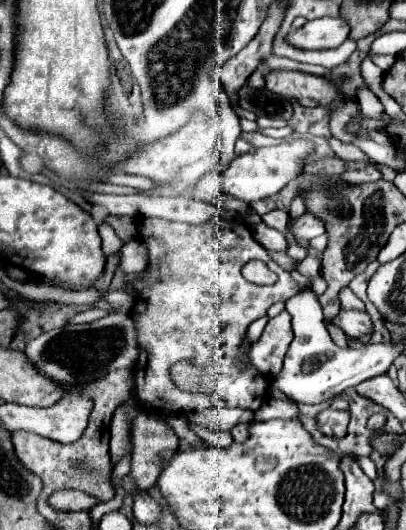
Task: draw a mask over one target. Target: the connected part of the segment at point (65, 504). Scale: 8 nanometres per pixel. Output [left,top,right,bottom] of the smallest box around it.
[48,490,98,511]

